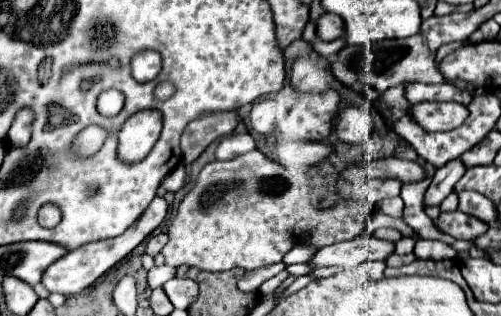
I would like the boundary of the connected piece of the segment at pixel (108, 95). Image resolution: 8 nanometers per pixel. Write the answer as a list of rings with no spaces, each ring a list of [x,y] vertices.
[[[106,89],[98,95],[98,113],[104,115],[104,117],[114,117],[120,113],[122,109],[122,103],[124,103],[124,95],[116,89]]]

